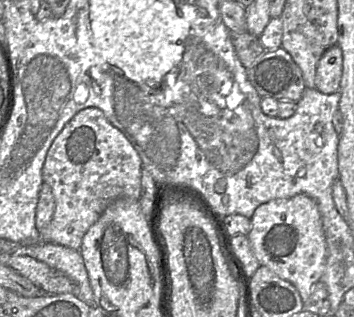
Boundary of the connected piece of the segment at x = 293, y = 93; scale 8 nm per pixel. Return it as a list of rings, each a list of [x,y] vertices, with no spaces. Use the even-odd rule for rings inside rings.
[[[282,46],[266,50],[246,73],[261,97],[297,102],[306,89],[301,69]]]

